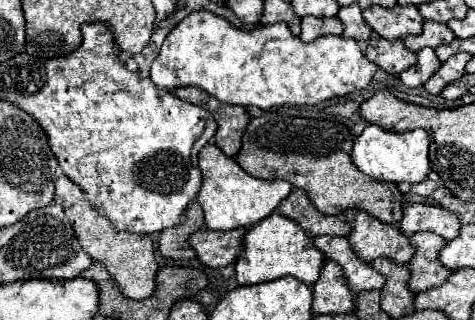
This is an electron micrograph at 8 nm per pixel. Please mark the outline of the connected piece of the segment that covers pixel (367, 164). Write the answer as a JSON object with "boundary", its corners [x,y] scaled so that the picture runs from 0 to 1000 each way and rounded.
{"boundary":[[[771,391],[762,422],[745,441],[741,509],[792,566],[821,566],[821,572],[888,572],[901,553],[905,509],[901,509],[901,453],[905,428],[893,403],[872,403],[863,416],[825,416],[796,391]]]}

